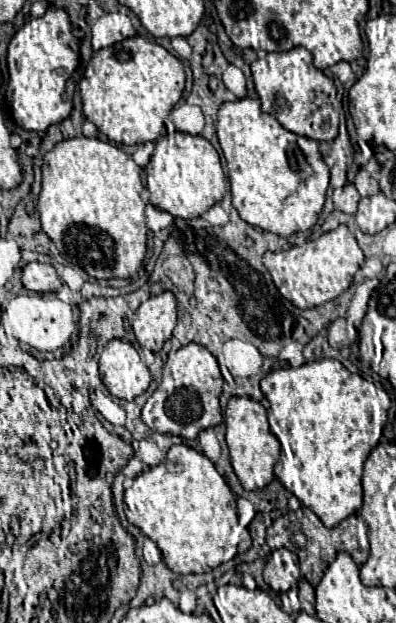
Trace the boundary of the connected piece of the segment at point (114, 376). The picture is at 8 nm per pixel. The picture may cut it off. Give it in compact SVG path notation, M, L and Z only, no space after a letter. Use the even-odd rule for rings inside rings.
M125 340L107 342L99 360L99 374L107 390L123 400L133 400L151 382L149 368L141 362L133 344Z

